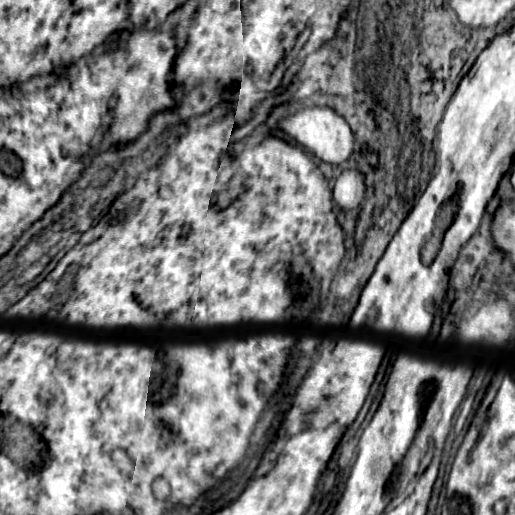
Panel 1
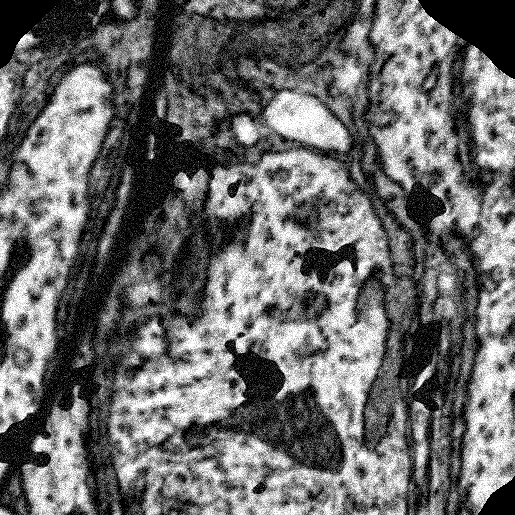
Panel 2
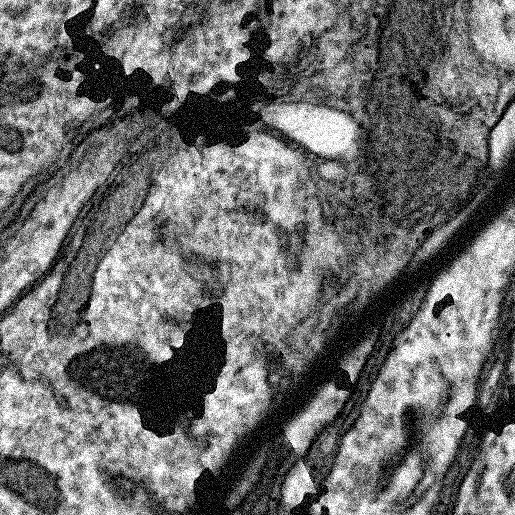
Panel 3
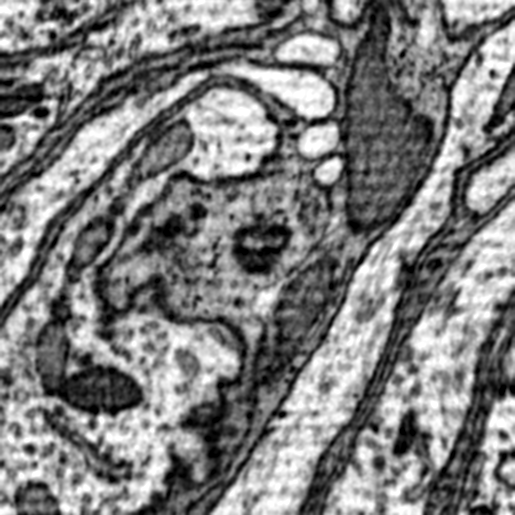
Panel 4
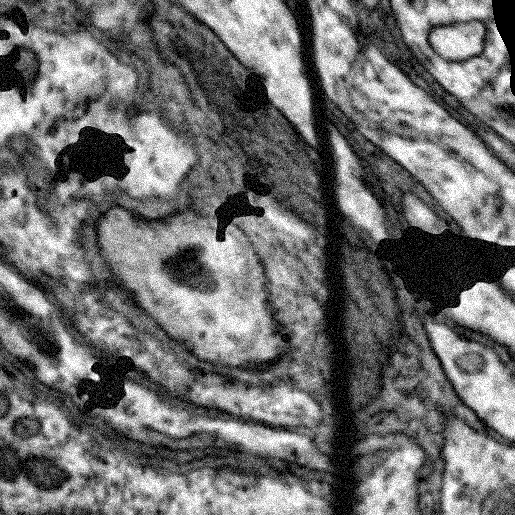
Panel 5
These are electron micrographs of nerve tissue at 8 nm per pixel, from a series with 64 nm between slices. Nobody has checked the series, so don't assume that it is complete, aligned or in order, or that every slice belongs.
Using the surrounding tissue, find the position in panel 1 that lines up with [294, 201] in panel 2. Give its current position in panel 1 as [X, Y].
[269, 202]

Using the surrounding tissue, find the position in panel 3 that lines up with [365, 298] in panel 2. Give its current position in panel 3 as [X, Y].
[138, 196]

